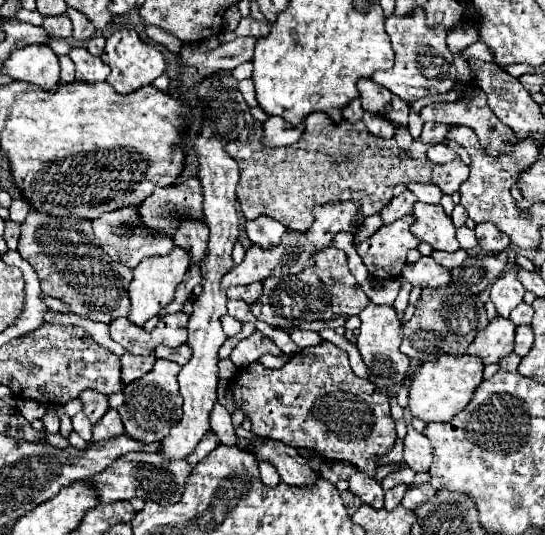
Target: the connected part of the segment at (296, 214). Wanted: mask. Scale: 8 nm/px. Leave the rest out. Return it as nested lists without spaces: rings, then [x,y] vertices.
[[[325,112],[309,114],[303,136],[287,148],[267,148],[259,140],[261,122],[255,122],[253,132],[245,128],[237,142],[227,146],[227,152],[237,160],[241,170],[237,200],[243,216],[253,220],[259,214],[267,214],[303,234],[313,224],[313,206],[351,200],[359,206],[359,218],[367,218],[391,202],[391,196],[385,196],[385,192],[395,184],[433,182],[443,194],[453,194],[469,174],[469,168],[459,158],[447,164],[433,164],[425,156],[425,146],[415,154],[403,152],[393,138],[377,138],[369,134],[361,122],[349,124],[343,120],[335,124]]]

